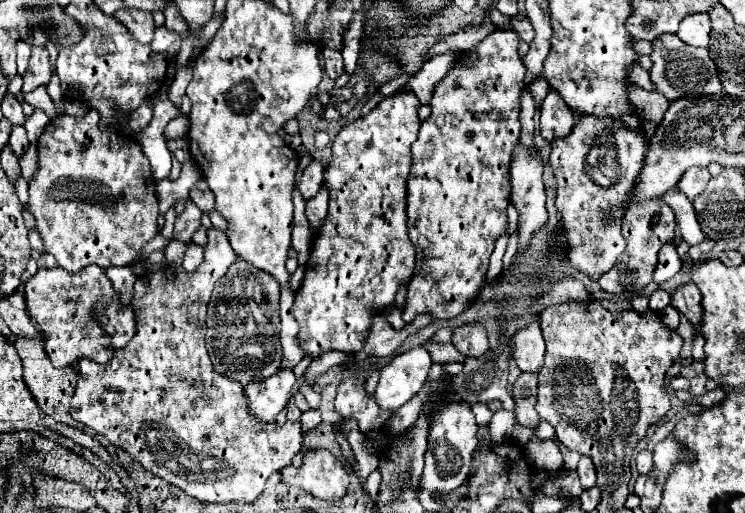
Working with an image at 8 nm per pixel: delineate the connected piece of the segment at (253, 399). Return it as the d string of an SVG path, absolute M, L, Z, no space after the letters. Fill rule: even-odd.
M281 368L265 380L253 380L253 384L247 384L245 392L249 396L251 412L263 422L273 422L275 416L287 406L295 382L297 378L293 370Z

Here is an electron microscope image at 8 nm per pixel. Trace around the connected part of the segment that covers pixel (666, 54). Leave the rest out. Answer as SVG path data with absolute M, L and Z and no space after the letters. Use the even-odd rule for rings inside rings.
M675 34L657 36L657 40L651 42L651 60L653 66L649 70L651 82L657 92L661 92L667 100L677 100L681 96L707 96L721 92L721 82L717 76L717 66L709 58L707 48L693 48L685 42L681 42Z

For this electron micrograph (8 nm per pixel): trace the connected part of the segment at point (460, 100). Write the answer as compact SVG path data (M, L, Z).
M497 28L473 48L469 64L453 68L433 90L431 116L421 122L419 136L413 142L413 166L407 180L409 238L417 252L417 268L407 286L405 324L413 322L421 312L431 312L437 320L449 320L473 304L485 284L495 240L507 232L507 204L511 198L509 162L521 132L519 92L525 86L525 66L517 54L519 42L521 38L515 30Z

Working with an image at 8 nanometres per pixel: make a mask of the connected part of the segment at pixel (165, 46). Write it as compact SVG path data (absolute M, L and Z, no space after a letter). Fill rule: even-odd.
M165 26L155 28L155 38L151 42L153 52L163 52L167 56L173 56L179 52L181 48L181 36L177 36L177 32L167 30Z

